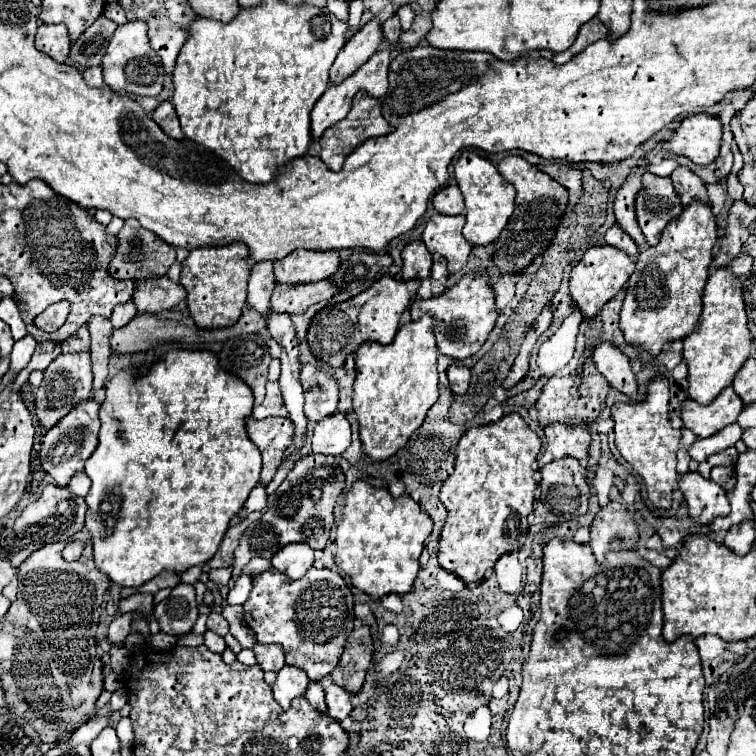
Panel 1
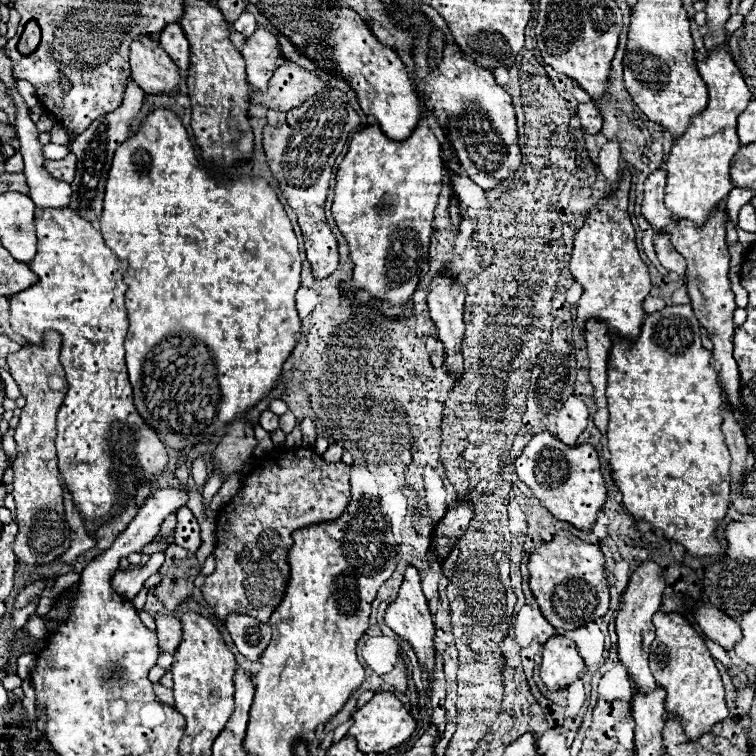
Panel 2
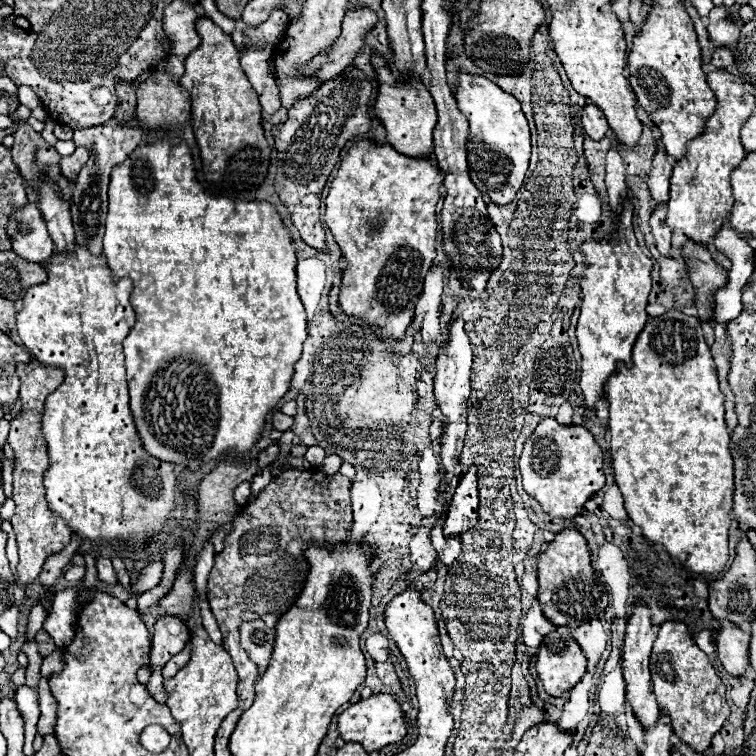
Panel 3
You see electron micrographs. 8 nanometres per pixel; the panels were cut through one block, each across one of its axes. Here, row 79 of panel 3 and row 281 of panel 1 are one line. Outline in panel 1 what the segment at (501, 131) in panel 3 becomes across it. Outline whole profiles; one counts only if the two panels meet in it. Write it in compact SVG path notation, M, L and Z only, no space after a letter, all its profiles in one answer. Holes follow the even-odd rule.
M466 274L460 282L456 282L438 298L430 298L430 300L416 298L410 306L410 316L412 320L418 320L424 314L434 316L434 322L438 322L436 326L438 352L454 360L464 360L480 350L490 330L494 328L498 310L494 304L494 294L488 286L488 278L478 276L478 274Z

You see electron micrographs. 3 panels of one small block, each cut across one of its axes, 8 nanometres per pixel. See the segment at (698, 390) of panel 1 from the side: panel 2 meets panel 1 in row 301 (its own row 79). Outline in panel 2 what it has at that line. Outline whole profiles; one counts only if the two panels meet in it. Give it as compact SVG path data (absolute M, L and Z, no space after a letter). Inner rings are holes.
M720 46L712 50L706 62L698 64L698 72L708 86L708 94L710 94L708 108L696 118L692 118L690 128L674 142L666 162L666 172L668 172L666 208L676 218L694 220L696 226L708 220L710 212L734 188L728 176L728 168L736 148L740 148L736 134L736 120L752 100L752 92L744 84L744 78L736 68L728 46Z

